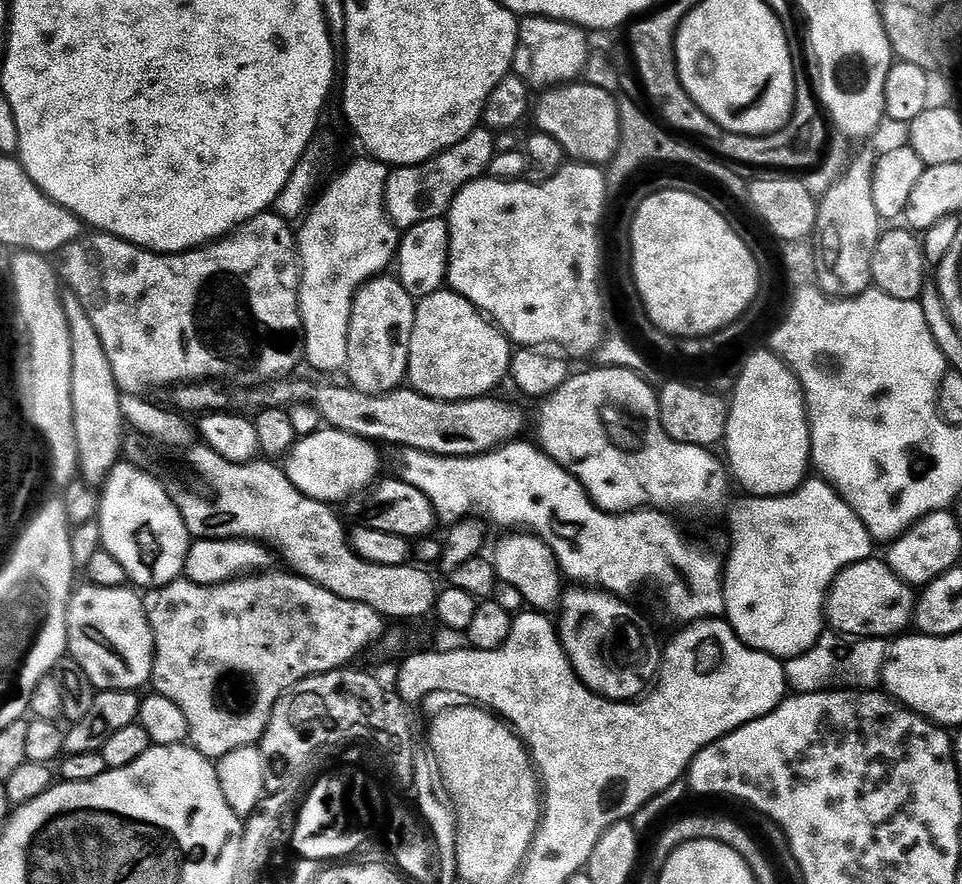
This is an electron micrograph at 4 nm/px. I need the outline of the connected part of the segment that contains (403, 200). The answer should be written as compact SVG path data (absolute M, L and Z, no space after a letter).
M478 126L462 142L439 152L421 164L396 166L388 173L384 187L384 210L388 219L397 229L407 230L418 226L418 222L430 222L448 215L454 198L470 182L481 179L491 169L492 160L496 157L497 137L489 129Z

